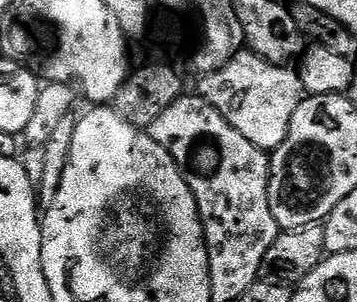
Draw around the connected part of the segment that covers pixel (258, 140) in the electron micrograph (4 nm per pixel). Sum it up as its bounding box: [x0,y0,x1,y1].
[197,49,305,153]

